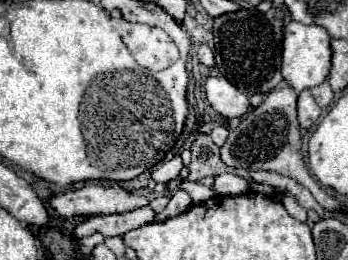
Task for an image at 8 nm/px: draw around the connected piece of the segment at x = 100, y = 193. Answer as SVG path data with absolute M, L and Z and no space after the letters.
M86 184L78 190L58 192L48 198L48 204L64 218L70 216L108 216L124 214L148 206L148 198L136 196L122 186Z

